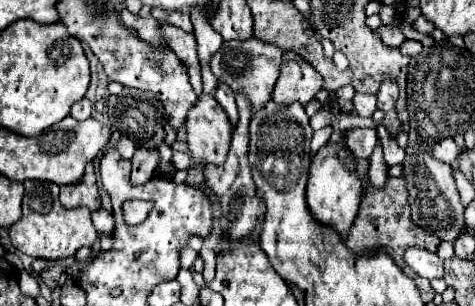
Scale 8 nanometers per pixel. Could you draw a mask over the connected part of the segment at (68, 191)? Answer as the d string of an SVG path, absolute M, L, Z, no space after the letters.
M88 166L86 174L84 174L84 182L80 182L76 186L60 186L60 204L68 210L86 206L92 212L102 206L92 166Z

